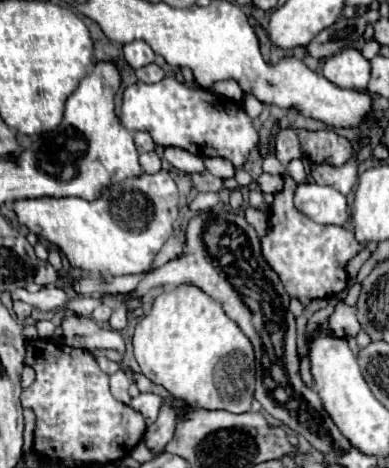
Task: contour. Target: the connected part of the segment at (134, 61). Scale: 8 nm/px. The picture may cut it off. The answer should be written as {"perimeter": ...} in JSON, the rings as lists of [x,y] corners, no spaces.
{"perimeter":[[[135,40],[135,42],[125,44],[123,46],[123,52],[125,52],[125,60],[129,62],[129,66],[133,70],[137,70],[141,66],[147,66],[147,64],[151,64],[155,60],[155,52],[143,40]]]}

